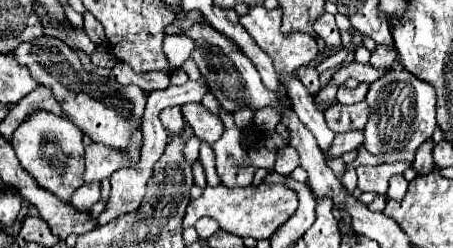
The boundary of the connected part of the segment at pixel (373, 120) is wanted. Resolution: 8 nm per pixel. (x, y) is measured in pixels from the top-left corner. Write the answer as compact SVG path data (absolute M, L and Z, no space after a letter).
M394 67L370 85L366 93L366 103L370 107L370 117L364 127L362 147L372 155L380 155L384 163L412 163L418 147L428 141L436 129L434 89L428 83L416 79L404 67Z

